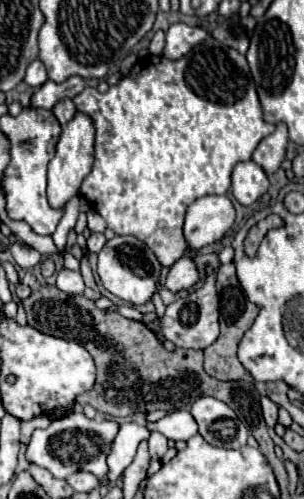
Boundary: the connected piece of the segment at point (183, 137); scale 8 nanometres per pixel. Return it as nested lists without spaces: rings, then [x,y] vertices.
[[[209,41],[193,47],[177,61],[157,55],[139,59],[131,73],[109,87],[107,93],[85,87],[73,103],[79,113],[91,117],[95,127],[95,163],[79,193],[117,235],[133,235],[147,243],[163,267],[171,267],[189,249],[183,237],[187,207],[205,195],[225,195],[231,185],[233,167],[239,161],[249,161],[259,139],[275,131],[275,125],[263,119],[245,55],[235,49],[209,47]]]

